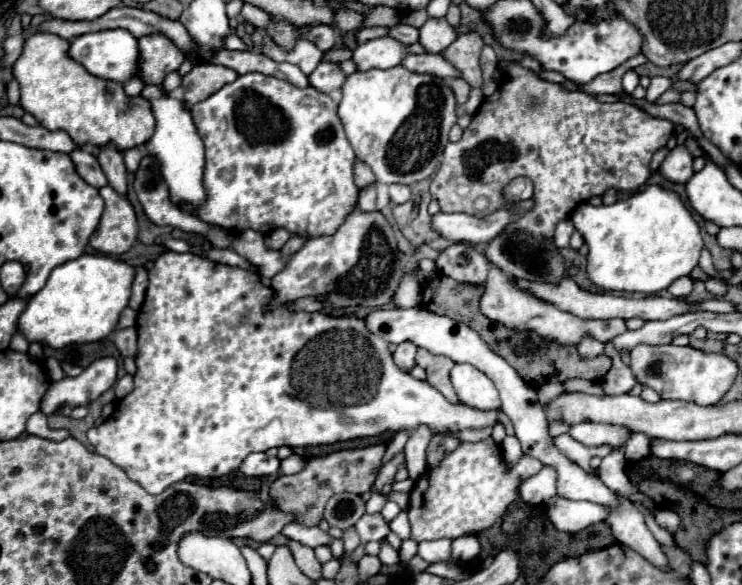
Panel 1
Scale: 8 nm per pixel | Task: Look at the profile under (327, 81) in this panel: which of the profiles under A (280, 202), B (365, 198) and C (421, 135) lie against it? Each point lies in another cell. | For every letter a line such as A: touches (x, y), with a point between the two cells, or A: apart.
A: touches (319, 90)
B: apart
C: touches (342, 85)

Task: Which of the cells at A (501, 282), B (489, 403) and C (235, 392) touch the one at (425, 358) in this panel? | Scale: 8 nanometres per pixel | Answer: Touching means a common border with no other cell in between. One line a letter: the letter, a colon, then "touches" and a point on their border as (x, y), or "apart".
A: apart
B: touches (452, 385)
C: touches (441, 393)

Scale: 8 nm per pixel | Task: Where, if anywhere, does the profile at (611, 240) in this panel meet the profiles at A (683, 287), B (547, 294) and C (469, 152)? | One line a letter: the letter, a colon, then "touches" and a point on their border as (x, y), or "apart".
A: touches (675, 279)
B: touches (649, 294)
C: touches (634, 191)

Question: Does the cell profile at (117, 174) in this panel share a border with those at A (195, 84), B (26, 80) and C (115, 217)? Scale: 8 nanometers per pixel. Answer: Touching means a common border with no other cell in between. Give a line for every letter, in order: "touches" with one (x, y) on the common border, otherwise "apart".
A: apart
B: touches (111, 142)
C: touches (115, 190)

